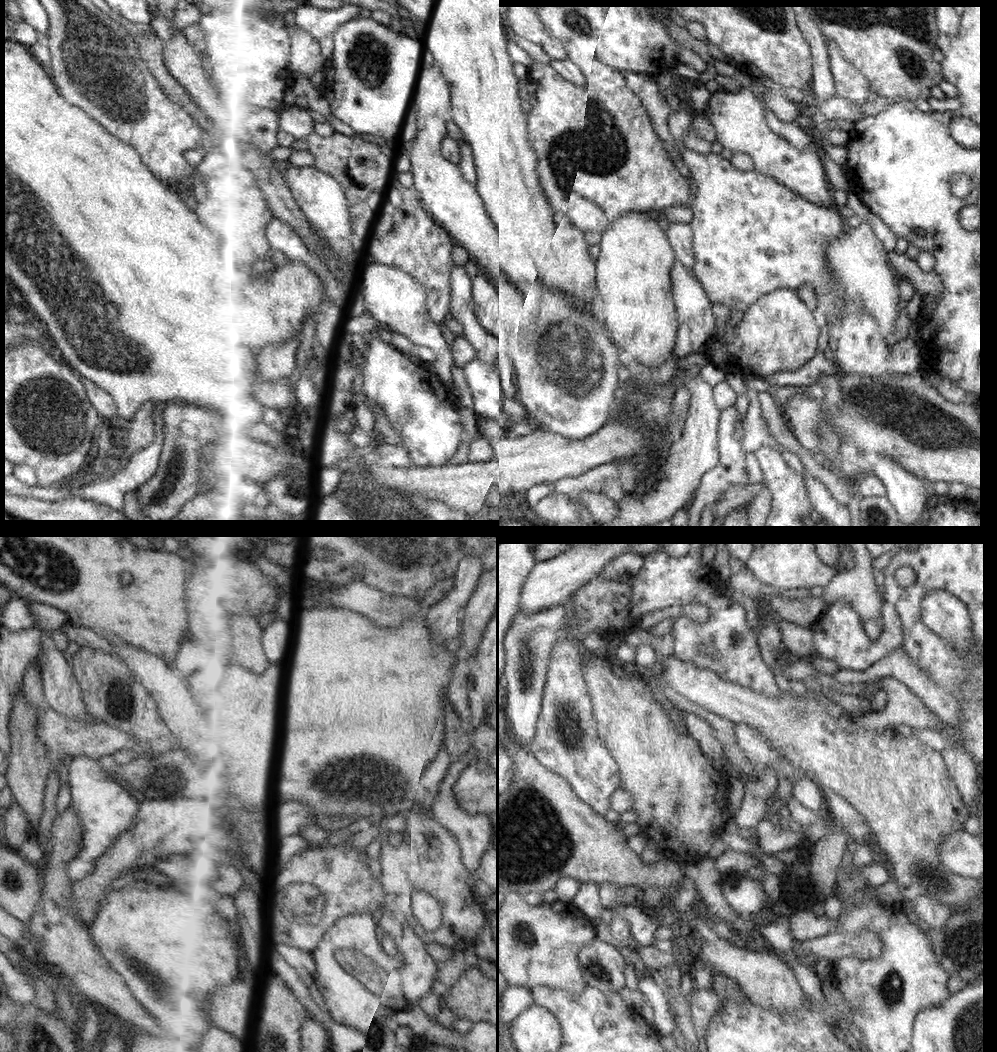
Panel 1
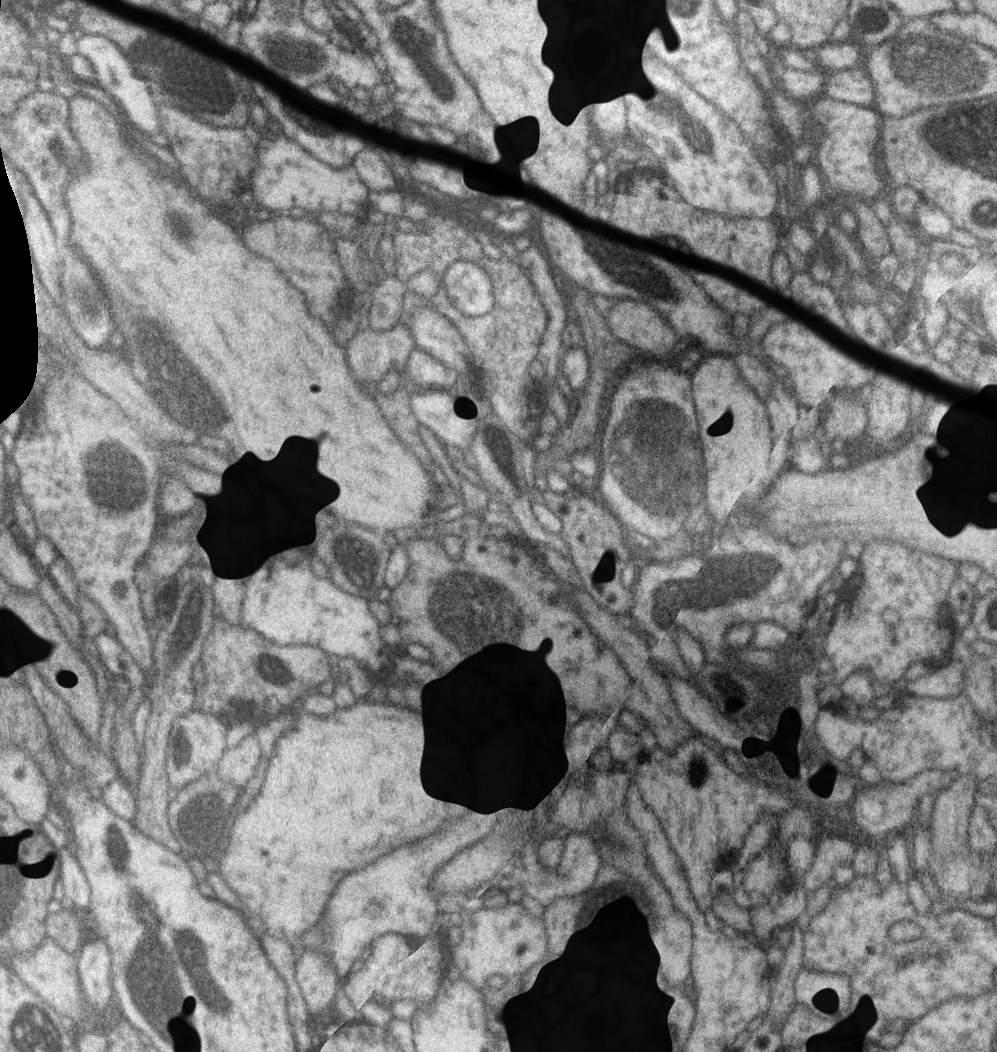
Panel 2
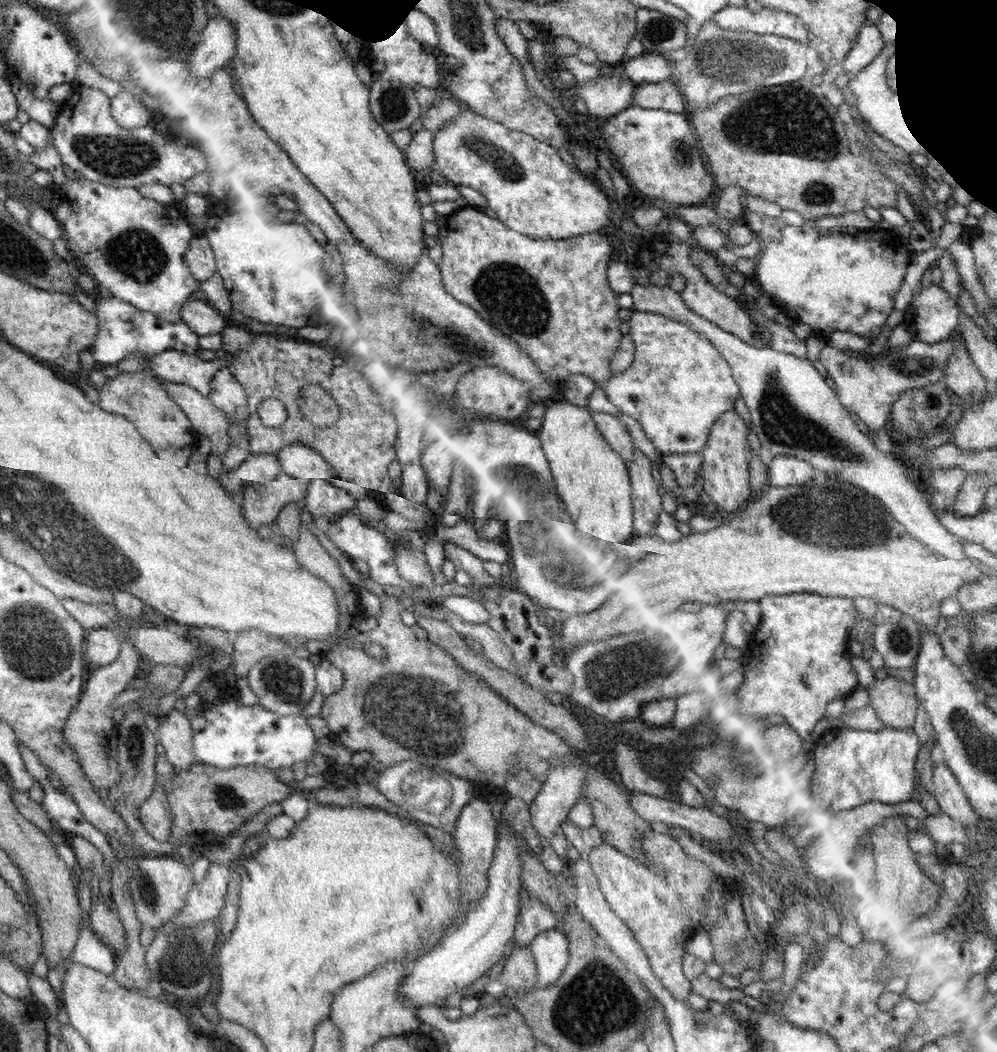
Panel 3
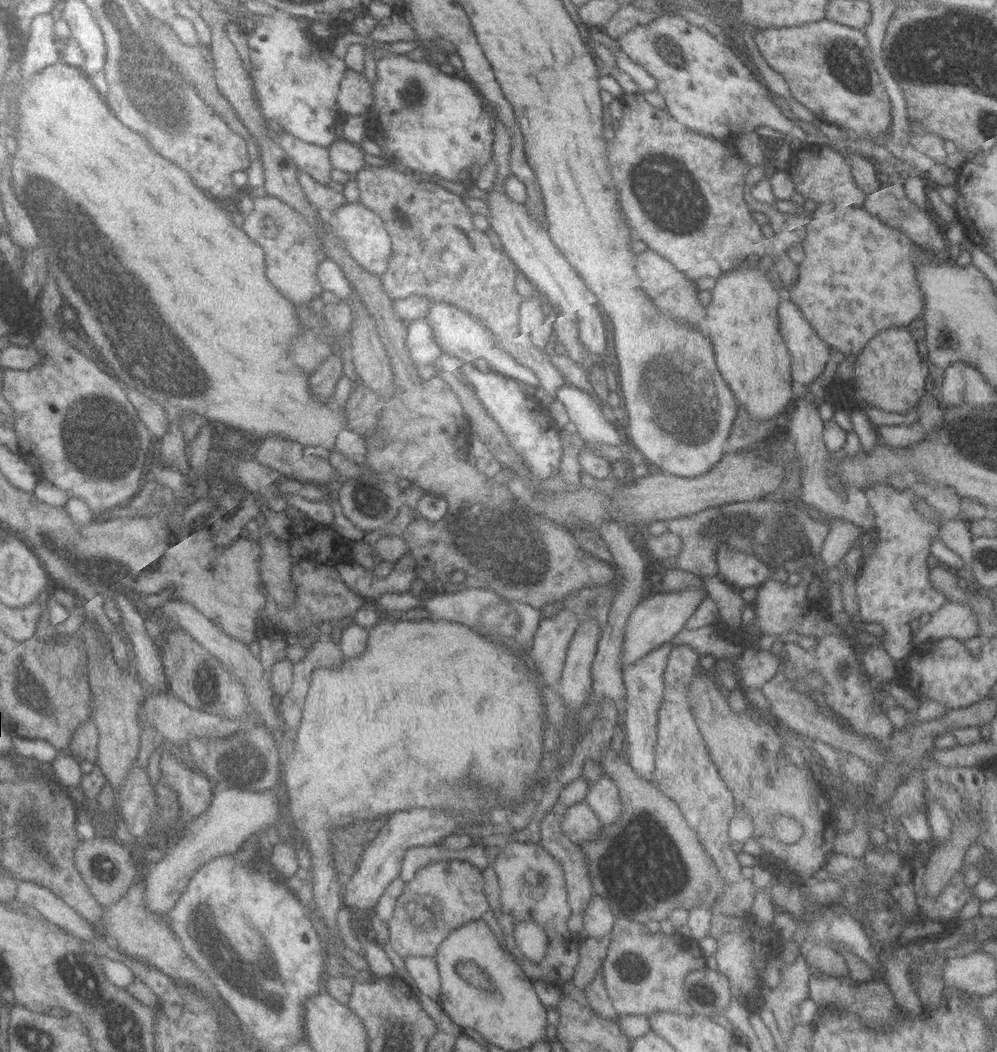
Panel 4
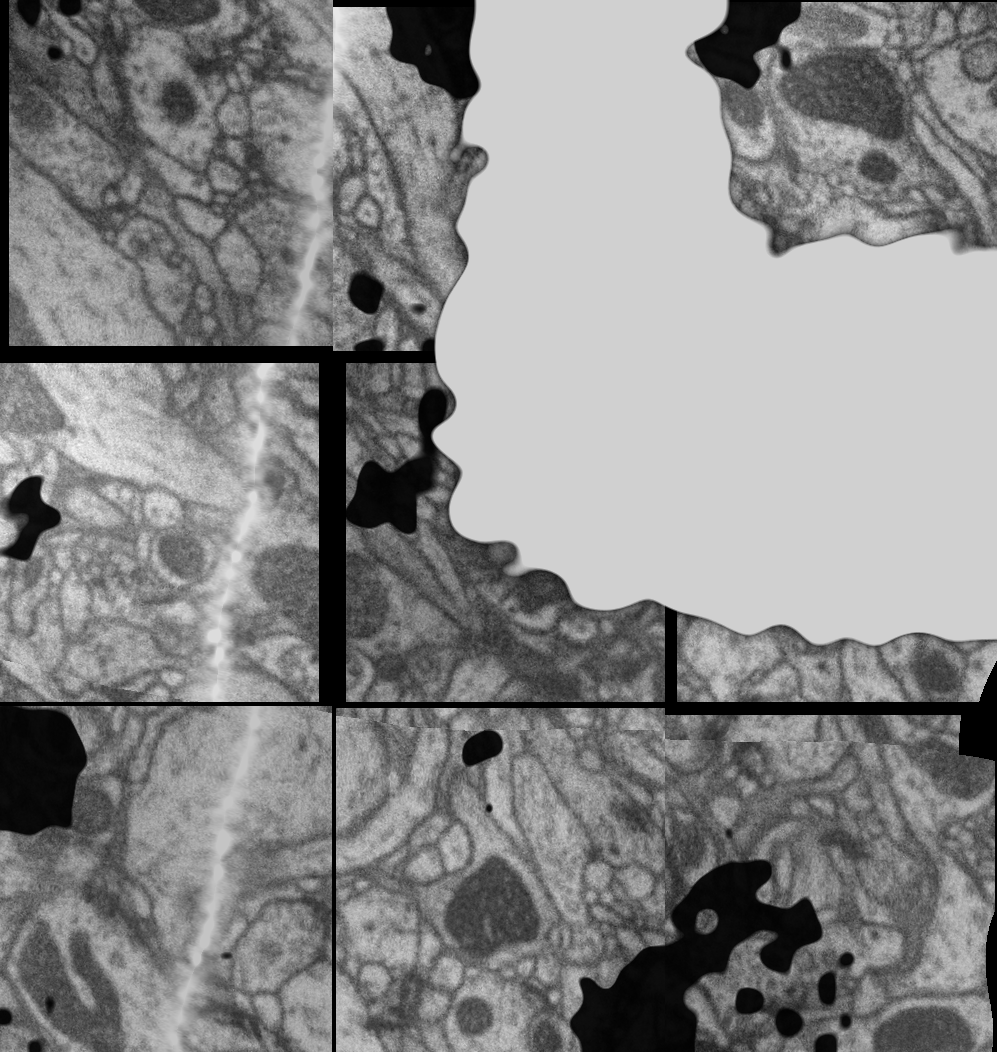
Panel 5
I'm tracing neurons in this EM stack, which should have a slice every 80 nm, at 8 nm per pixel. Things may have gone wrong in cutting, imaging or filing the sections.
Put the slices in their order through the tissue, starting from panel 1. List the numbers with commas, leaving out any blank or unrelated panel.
1, 4, 5, 3, 2

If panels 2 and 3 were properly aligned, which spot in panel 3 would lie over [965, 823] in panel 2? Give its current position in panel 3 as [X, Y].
[911, 847]

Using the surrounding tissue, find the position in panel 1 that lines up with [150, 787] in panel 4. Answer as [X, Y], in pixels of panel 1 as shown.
[64, 800]

